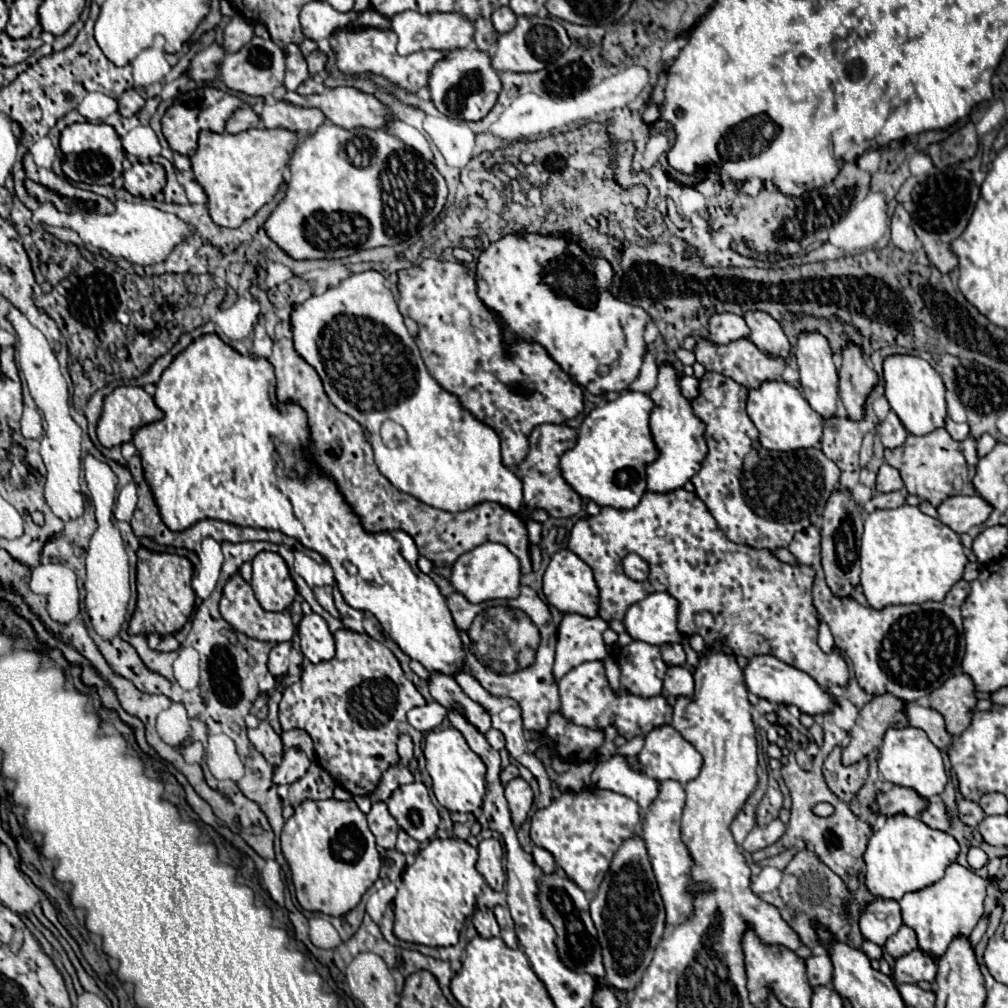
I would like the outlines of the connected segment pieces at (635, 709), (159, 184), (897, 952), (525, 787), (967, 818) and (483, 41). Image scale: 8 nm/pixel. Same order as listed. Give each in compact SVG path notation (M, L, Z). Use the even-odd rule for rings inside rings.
M600 660L584 662L582 666L572 668L558 682L558 692L560 692L560 714L568 722L592 730L596 728L604 730L608 726L614 726L618 734L624 736L626 740L632 740L634 736L646 736L652 728L672 722L672 706L662 694L656 698L642 698L632 696L630 692L614 692L608 684L604 664Z
M132 164L132 168L124 170L124 188L142 198L154 198L166 184L166 170L162 164Z
M902 926L896 934L892 934L886 940L884 946L886 946L890 956L900 958L900 956L904 956L904 954L908 954L908 952L918 948L918 944L916 944L916 932L912 932L912 928L908 928L908 926Z
M514 778L504 786L504 796L508 800L510 812L512 812L512 822L520 826L532 808L532 788L524 778Z
M960 800L958 802L958 812L960 812L960 818L964 824L968 826L978 826L980 820L984 820L984 810L980 808L978 802L972 802L972 800Z
M482 16L474 20L474 26L476 26L476 34L474 34L474 42L476 42L476 46L478 46L480 50L488 50L488 46L496 40L498 32L494 30L492 22L486 20L486 18L482 18Z

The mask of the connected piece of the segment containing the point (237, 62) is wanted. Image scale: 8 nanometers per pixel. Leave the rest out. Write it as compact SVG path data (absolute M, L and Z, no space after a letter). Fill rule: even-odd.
M254 36L238 52L228 52L224 56L222 66L220 66L220 78L234 92L244 92L250 96L268 96L274 92L274 88L282 86L284 70L286 70L284 50L276 46L272 40L262 40L260 36Z

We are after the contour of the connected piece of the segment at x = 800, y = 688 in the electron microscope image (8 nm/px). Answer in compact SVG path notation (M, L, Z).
M754 656L744 670L744 682L752 694L756 694L772 704L794 704L800 708L800 712L810 714L810 716L832 712L832 708L838 704L836 698L826 688L822 688L816 680L812 680L812 676L808 676L806 672L802 672L774 656Z

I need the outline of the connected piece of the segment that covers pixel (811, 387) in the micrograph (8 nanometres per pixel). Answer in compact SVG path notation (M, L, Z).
M802 332L798 336L794 356L798 362L800 384L806 400L820 416L834 416L836 414L836 400L838 400L838 370L834 366L834 354L830 350L828 340L820 332Z

